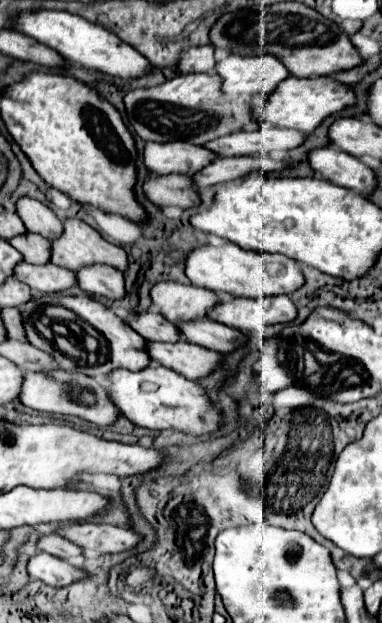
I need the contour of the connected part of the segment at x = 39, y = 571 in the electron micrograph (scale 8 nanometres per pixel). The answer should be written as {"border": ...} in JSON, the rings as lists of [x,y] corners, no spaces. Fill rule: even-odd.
{"border":[[[38,552],[30,556],[26,570],[32,580],[42,580],[44,584],[50,584],[50,586],[66,586],[84,576],[80,568],[74,568],[46,552]]]}

